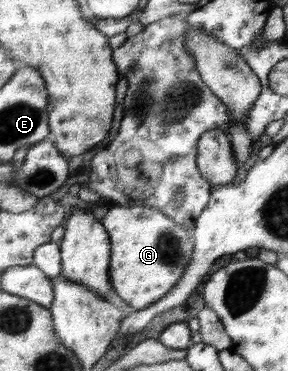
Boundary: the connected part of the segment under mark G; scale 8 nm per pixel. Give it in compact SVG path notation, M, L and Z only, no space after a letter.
M110 205L101 220L110 235L110 279L116 294L135 310L159 301L177 286L194 255L192 234L177 225L163 210L144 205Z

